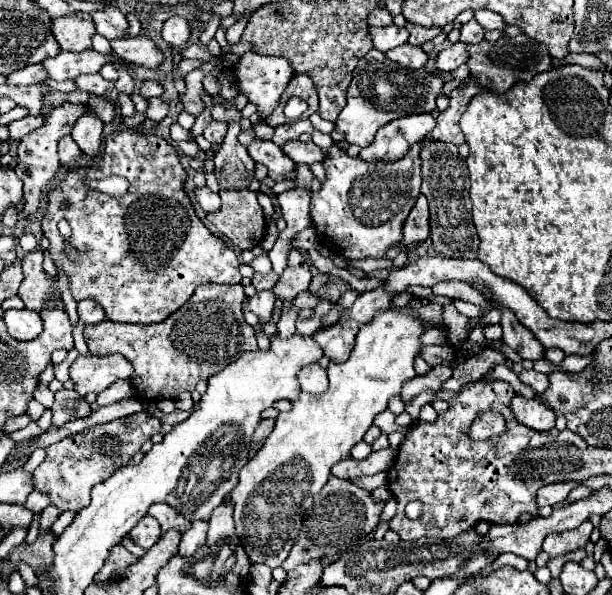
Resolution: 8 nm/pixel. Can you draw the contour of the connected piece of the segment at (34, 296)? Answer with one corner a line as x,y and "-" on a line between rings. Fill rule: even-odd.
32,251
24,255
22,259
24,281
18,289
18,297
24,301
26,309
32,309
38,313
42,311
44,303
52,303
54,297
62,297
58,289
58,279
48,277
42,263
44,263
42,251

